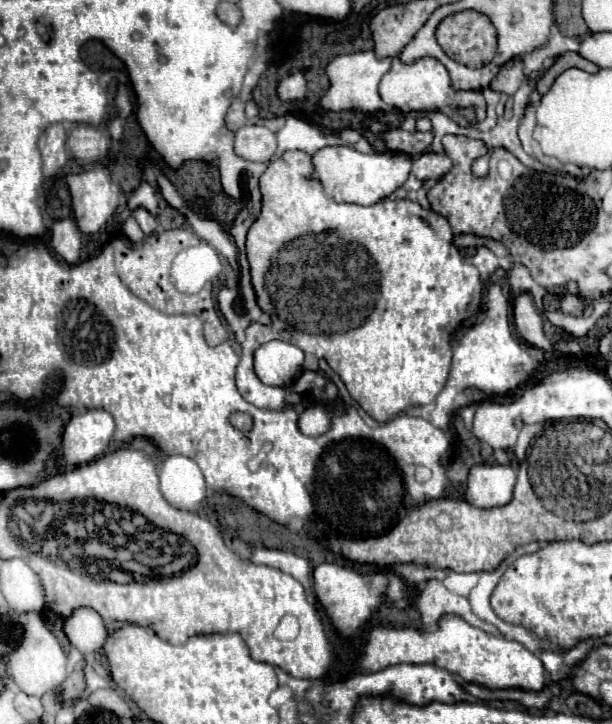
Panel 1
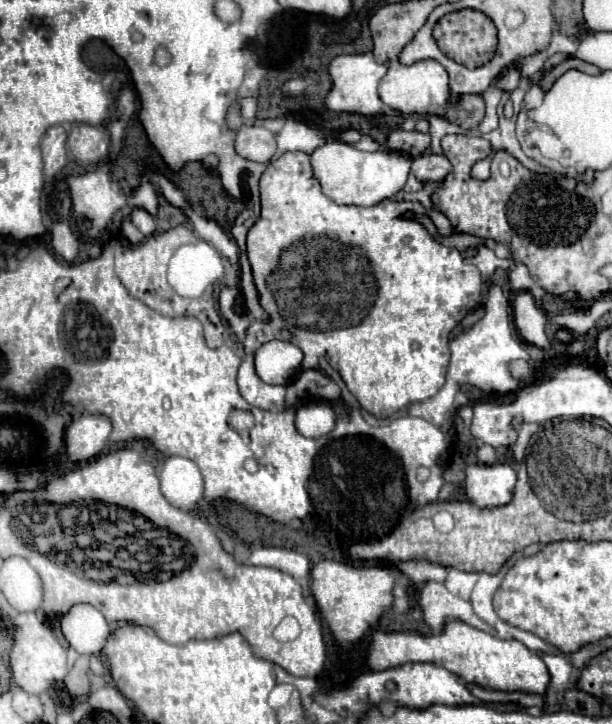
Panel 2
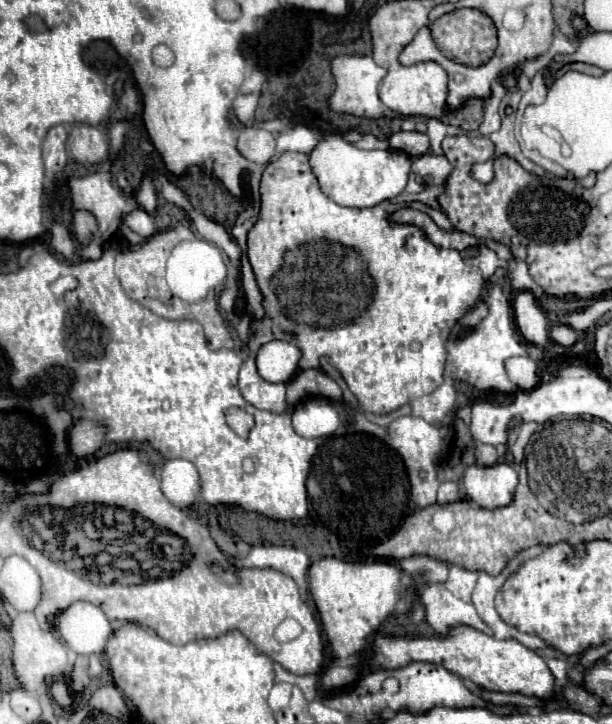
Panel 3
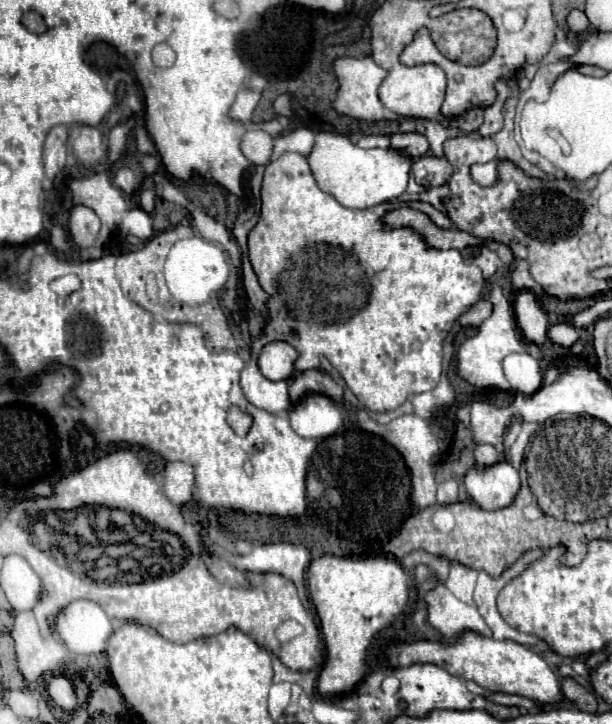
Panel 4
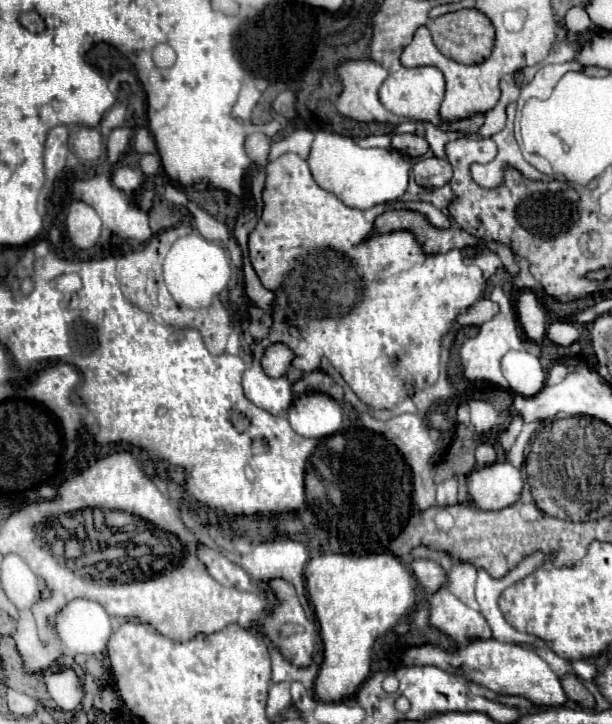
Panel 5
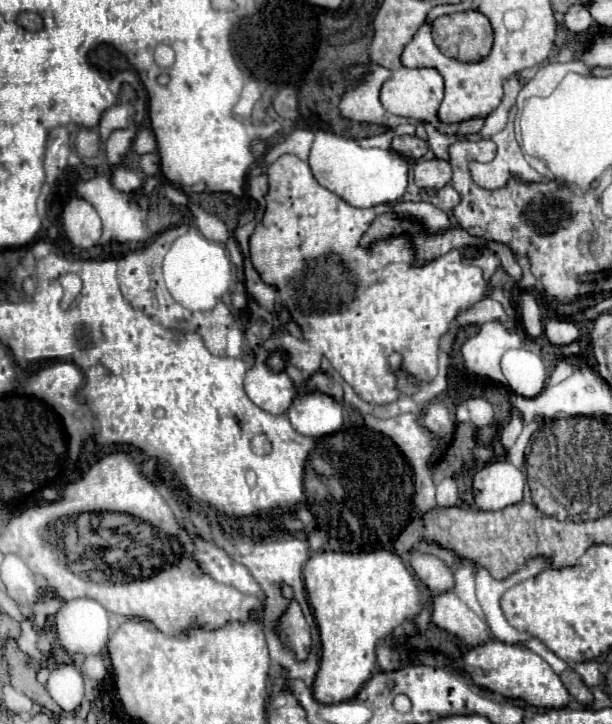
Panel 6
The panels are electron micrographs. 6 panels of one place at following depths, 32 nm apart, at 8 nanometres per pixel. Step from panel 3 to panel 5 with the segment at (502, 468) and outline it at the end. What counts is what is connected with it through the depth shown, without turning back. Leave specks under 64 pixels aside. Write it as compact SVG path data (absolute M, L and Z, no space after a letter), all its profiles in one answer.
M494 462L476 468L466 478L472 502L482 510L500 510L514 504L522 490L520 470L510 462Z

